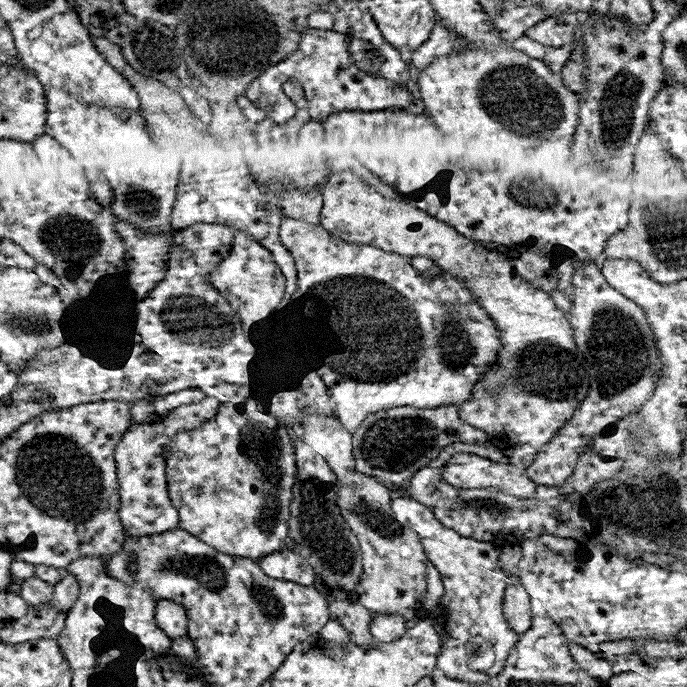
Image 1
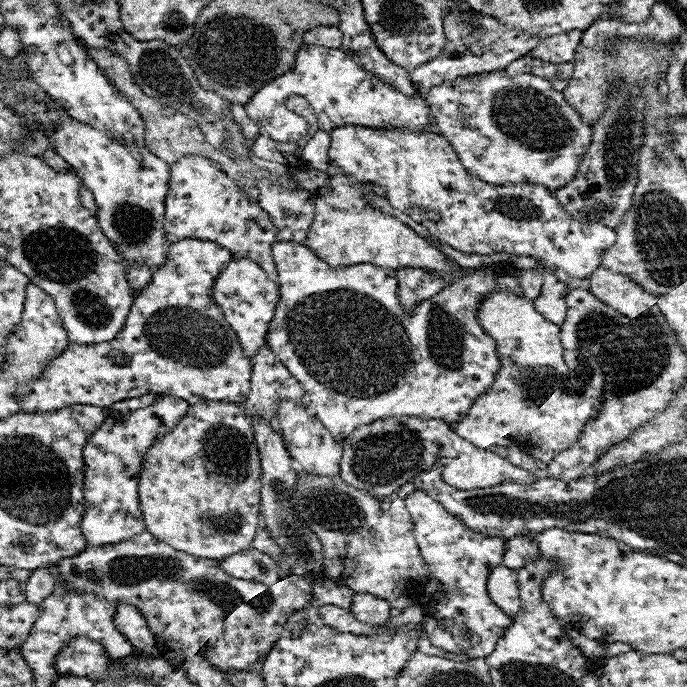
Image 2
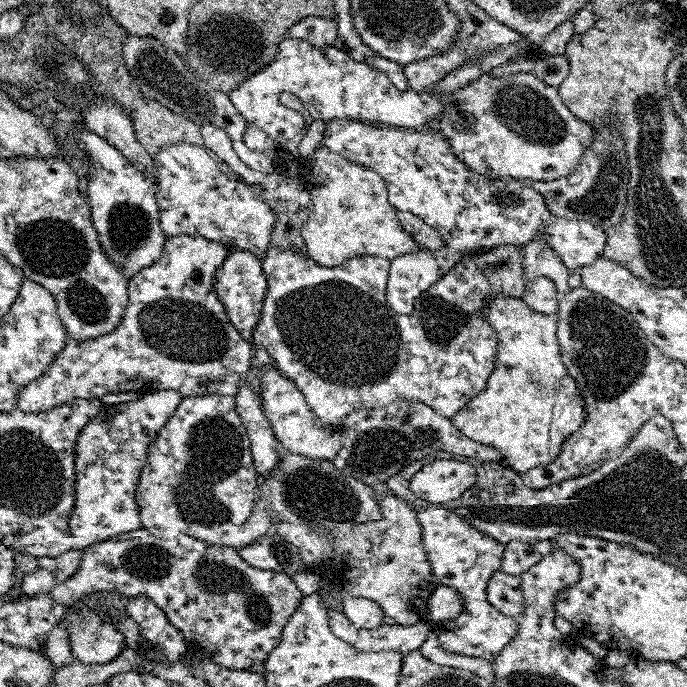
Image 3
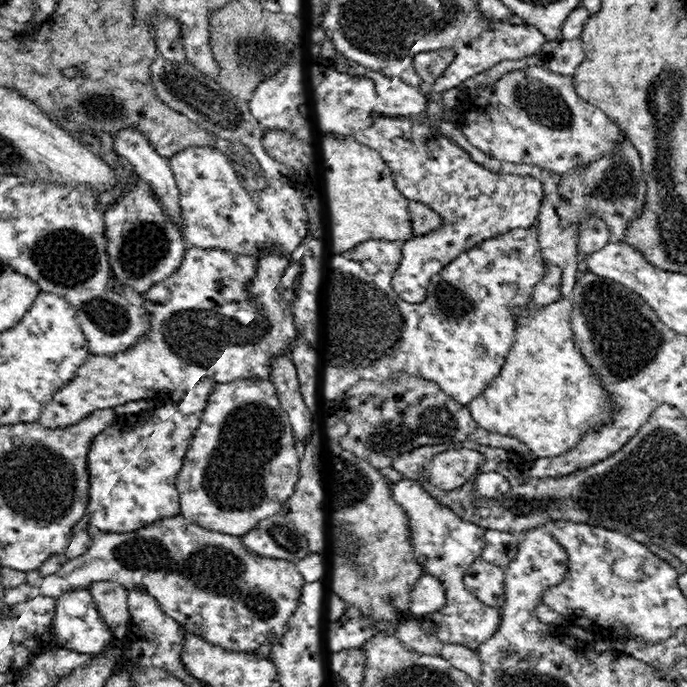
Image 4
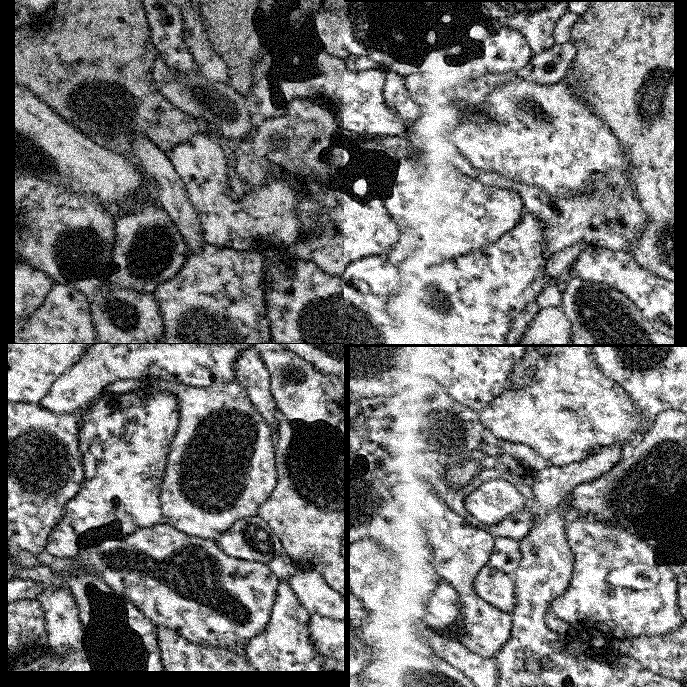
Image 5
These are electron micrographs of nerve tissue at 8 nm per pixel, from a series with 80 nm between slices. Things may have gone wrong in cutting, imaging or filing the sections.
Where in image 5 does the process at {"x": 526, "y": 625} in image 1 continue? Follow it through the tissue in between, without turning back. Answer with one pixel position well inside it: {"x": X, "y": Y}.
{"x": 500, "y": 587}

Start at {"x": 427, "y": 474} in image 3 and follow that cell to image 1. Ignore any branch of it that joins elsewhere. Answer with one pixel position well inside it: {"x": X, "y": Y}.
{"x": 521, "y": 404}

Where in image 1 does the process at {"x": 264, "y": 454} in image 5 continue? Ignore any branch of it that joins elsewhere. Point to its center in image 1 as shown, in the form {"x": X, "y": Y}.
{"x": 232, "y": 480}

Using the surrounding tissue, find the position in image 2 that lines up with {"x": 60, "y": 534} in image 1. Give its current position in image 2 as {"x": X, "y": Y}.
{"x": 30, "y": 536}

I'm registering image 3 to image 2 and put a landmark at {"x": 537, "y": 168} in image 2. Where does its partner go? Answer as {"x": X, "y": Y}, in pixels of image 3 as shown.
{"x": 533, "y": 161}

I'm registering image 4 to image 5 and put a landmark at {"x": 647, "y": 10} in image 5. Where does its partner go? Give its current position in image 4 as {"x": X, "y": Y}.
{"x": 661, "y": 4}

